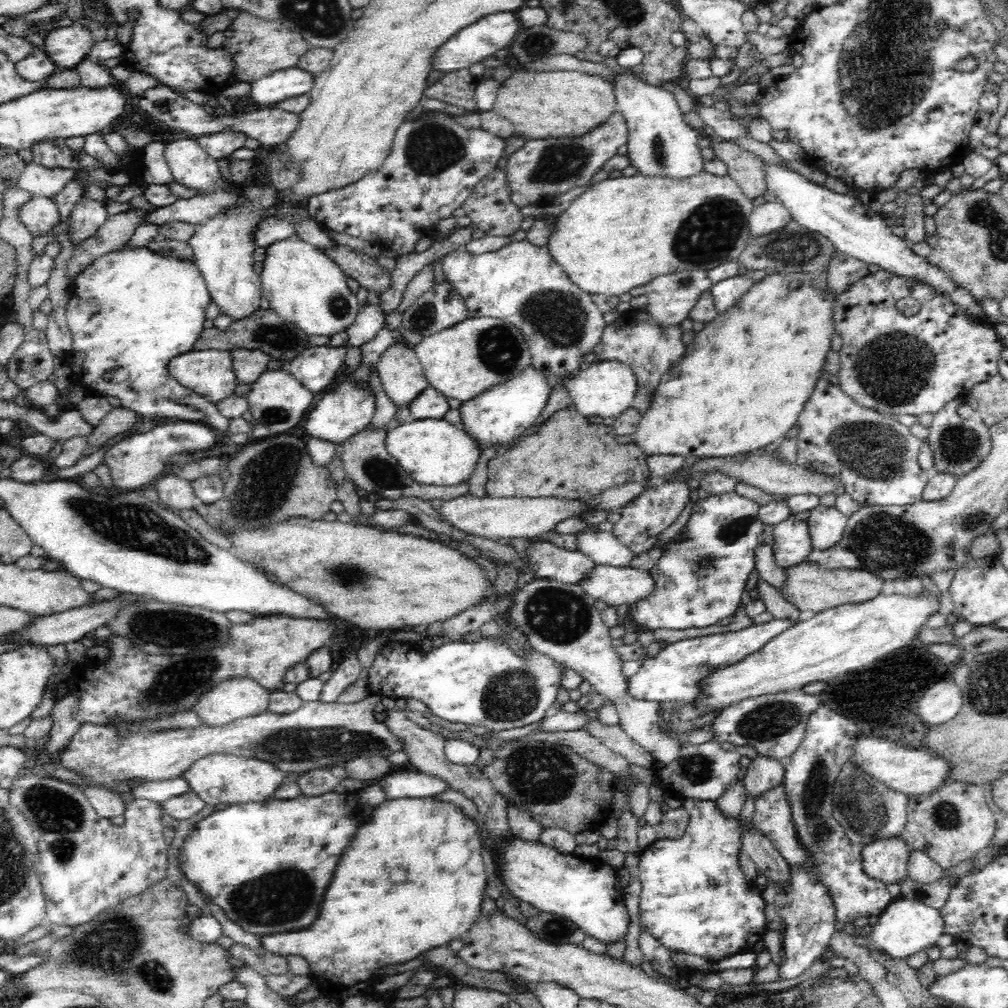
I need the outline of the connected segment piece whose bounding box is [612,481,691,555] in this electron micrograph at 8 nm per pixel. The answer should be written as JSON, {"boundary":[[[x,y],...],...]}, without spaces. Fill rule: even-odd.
{"boundary":[[[666,481],[655,487],[648,487],[620,509],[621,518],[614,524],[613,534],[636,555],[656,547],[658,535],[677,520],[684,506],[690,502],[690,492],[691,488],[684,481]]]}

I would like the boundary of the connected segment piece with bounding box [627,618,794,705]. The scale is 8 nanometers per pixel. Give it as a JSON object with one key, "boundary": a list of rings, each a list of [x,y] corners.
{"boundary":[[[775,618],[767,623],[753,624],[740,631],[687,638],[670,643],[656,656],[641,663],[639,672],[627,679],[628,694],[636,700],[669,700],[676,705],[688,704],[699,693],[698,683],[706,676],[710,676],[710,672],[744,660],[746,656],[760,650],[761,646],[793,624],[790,620]]]}

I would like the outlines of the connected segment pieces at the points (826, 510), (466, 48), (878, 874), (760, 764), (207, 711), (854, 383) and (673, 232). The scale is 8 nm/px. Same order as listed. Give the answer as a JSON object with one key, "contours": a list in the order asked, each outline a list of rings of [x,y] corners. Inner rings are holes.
{"contours":[[[[818,505],[810,511],[806,520],[813,549],[832,549],[844,535],[849,517],[844,516],[835,506]]],[[[515,11],[489,13],[488,16],[480,17],[480,20],[476,20],[474,24],[461,28],[444,45],[440,45],[434,53],[432,67],[444,74],[468,69],[473,64],[482,64],[486,58],[494,56],[498,50],[512,45],[514,37],[521,28]]],[[[904,836],[881,837],[863,845],[863,869],[884,884],[899,884],[909,876],[907,864],[911,848]]],[[[758,756],[751,760],[743,779],[747,796],[758,798],[762,792],[783,784],[786,762]]],[[[234,677],[232,680],[222,680],[208,689],[193,706],[201,724],[208,726],[224,726],[240,718],[256,716],[268,711],[271,691],[260,686],[255,680],[248,677]]],[[[880,270],[875,273],[869,273],[860,280],[857,280],[852,286],[837,294],[834,304],[832,304],[833,323],[838,334],[842,337],[843,345],[839,351],[840,368],[837,377],[840,382],[840,388],[850,397],[856,404],[861,407],[880,411],[884,414],[912,414],[912,416],[920,416],[920,414],[936,414],[947,402],[956,399],[962,394],[969,394],[969,390],[980,382],[988,380],[989,377],[996,376],[998,373],[997,364],[999,356],[1003,350],[1003,341],[998,337],[994,330],[994,326],[982,325],[972,321],[971,316],[955,304],[950,296],[943,296],[943,292],[935,292],[930,284],[924,284],[922,280],[915,280],[915,277],[896,276],[887,270]],[[906,296],[912,296],[921,303],[921,308],[917,314],[906,316],[896,307],[896,302]]],[[[705,170],[694,173],[692,177],[684,179],[672,179],[672,177],[642,177],[640,174],[636,176],[622,176],[621,178],[609,178],[600,176],[592,185],[588,187],[586,192],[582,192],[580,196],[572,201],[566,210],[561,212],[557,218],[555,225],[551,228],[551,233],[545,246],[550,256],[564,269],[568,278],[582,290],[588,294],[604,294],[604,296],[622,296],[625,292],[630,292],[636,286],[645,286],[656,276],[662,276],[668,273],[680,272],[689,269],[700,269],[703,271],[712,270],[719,264],[736,261],[739,254],[747,247],[750,238],[750,229],[748,226],[748,217],[751,215],[752,199],[748,199],[740,189],[740,186],[729,176],[715,176],[709,174]]]]}

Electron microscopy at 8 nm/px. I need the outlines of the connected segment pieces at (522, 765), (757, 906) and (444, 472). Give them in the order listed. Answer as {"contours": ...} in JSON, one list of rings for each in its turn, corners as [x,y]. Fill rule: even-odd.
{"contours":[[[[518,739],[506,741],[496,748],[482,748],[475,765],[501,795],[510,799],[517,808],[532,813],[532,818],[543,827],[562,828],[574,835],[584,830],[600,830],[603,821],[610,816],[612,796],[618,789],[612,771],[594,764],[563,744],[548,741]]],[[[682,799],[690,813],[687,829],[676,839],[658,839],[643,849],[637,877],[642,891],[639,896],[639,925],[645,928],[668,950],[696,954],[708,960],[722,960],[743,952],[754,951],[767,932],[764,908],[766,901],[756,881],[744,875],[738,861],[741,851],[742,826],[738,818],[724,816],[714,800]]],[[[414,419],[410,423],[402,423],[387,432],[385,438],[386,450],[397,460],[398,466],[404,469],[420,484],[440,485],[451,487],[455,484],[466,482],[476,468],[482,448],[463,428],[458,428],[446,419]]]]}

